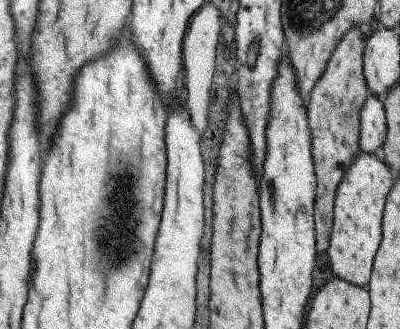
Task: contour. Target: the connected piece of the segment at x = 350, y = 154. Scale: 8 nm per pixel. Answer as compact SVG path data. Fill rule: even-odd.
M351 28L339 40L339 45L332 51L325 73L316 81L307 105L309 131L311 131L311 155L316 175L316 188L313 202L314 238L316 255L325 252L332 227L332 209L337 186L344 171L361 153L358 146L359 112L369 95L362 74L362 53L365 37L359 28Z

